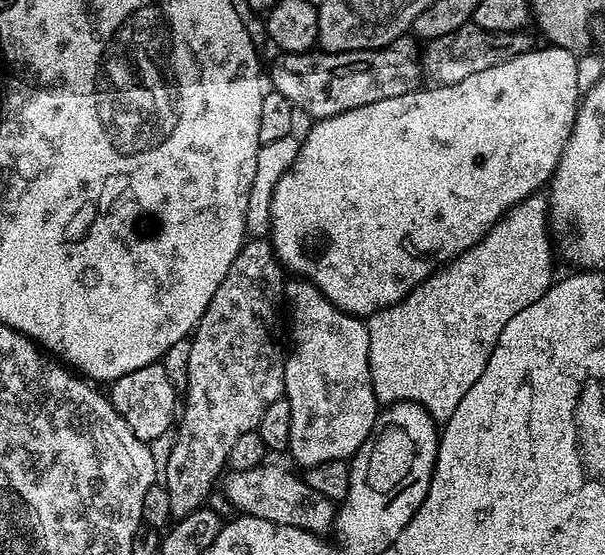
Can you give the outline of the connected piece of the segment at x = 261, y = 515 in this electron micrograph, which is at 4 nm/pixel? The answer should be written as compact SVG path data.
M264 463L259 466L253 467L252 470L237 470L228 472L227 482L226 477L225 480L222 482L223 485L223 493L227 496L227 501L229 504L235 508L235 511L238 511L240 514L246 515L248 517L256 517L257 519L269 519L269 523L277 523L278 525L288 525L289 527L297 527L298 529L304 529L307 533L314 533L316 535L323 535L326 529L330 530L332 526L335 524L335 515L337 512L337 505L336 502L331 501L330 498L326 497L325 495L321 495L321 491L313 491L313 487L309 487L307 485L306 480L302 476L294 477L293 474L290 473L287 469L282 469L279 465L270 465L270 463Z

